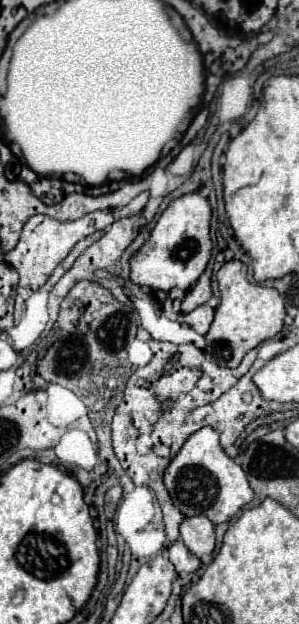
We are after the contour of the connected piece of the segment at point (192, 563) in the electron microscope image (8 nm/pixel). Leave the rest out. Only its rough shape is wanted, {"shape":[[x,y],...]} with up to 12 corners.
{"shape":[[181,541],[167,549],[179,573],[195,573],[201,561]]}

